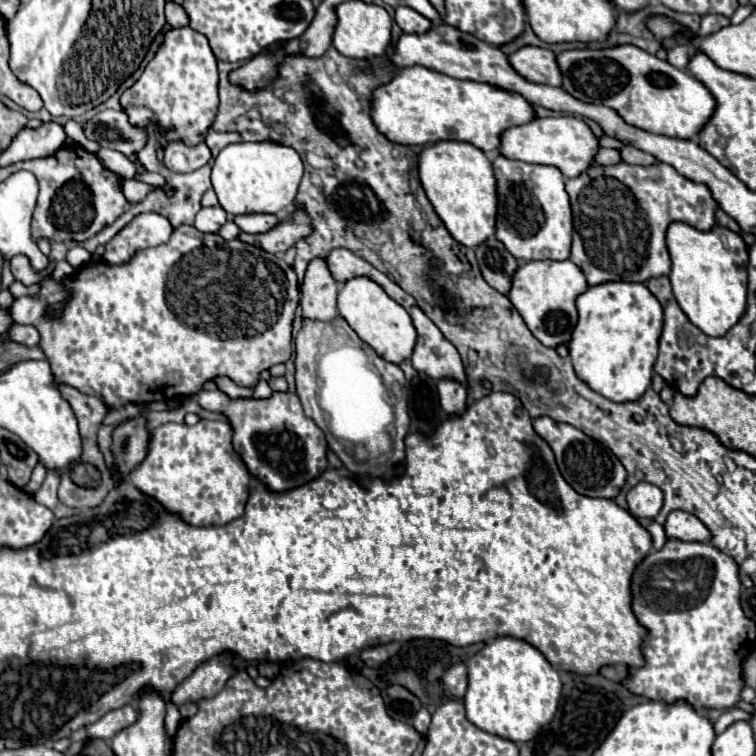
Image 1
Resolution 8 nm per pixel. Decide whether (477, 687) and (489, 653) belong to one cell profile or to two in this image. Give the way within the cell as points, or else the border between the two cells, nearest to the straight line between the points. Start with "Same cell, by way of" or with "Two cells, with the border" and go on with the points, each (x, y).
Same cell, by way of (512, 672), (507, 658)

